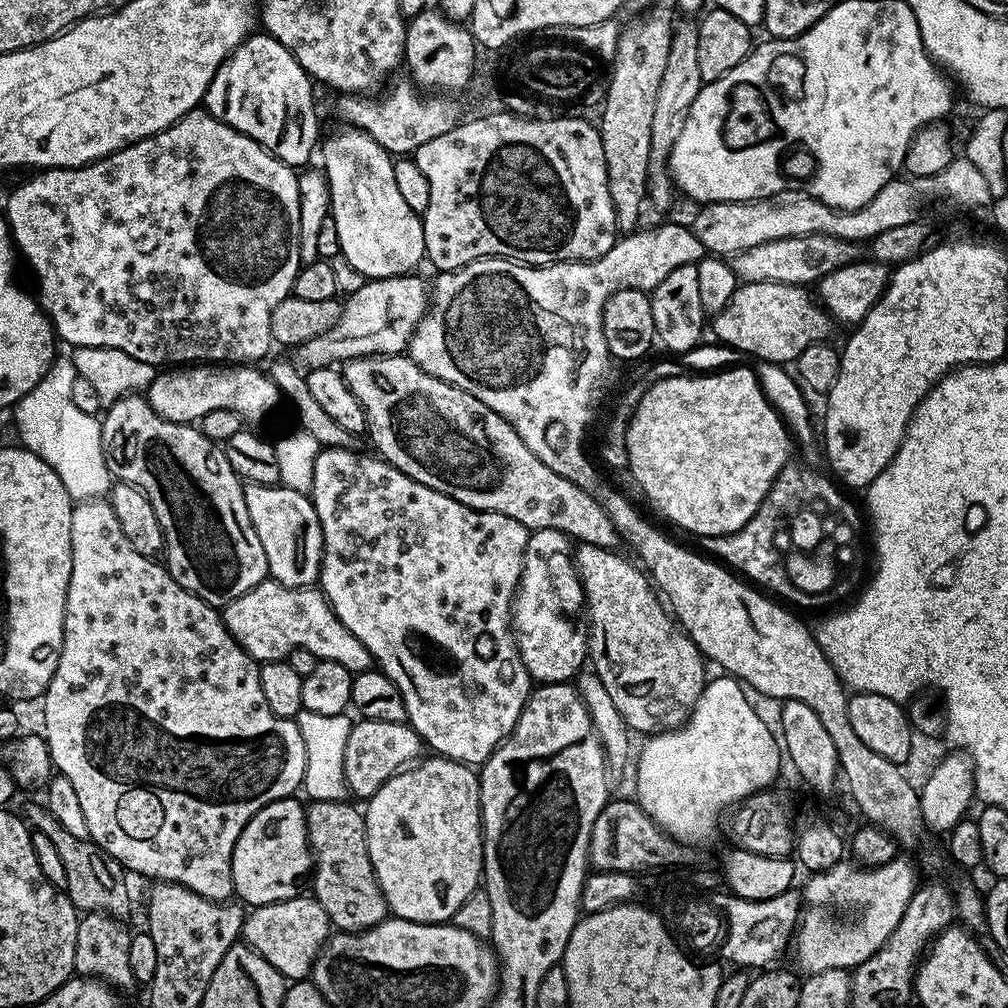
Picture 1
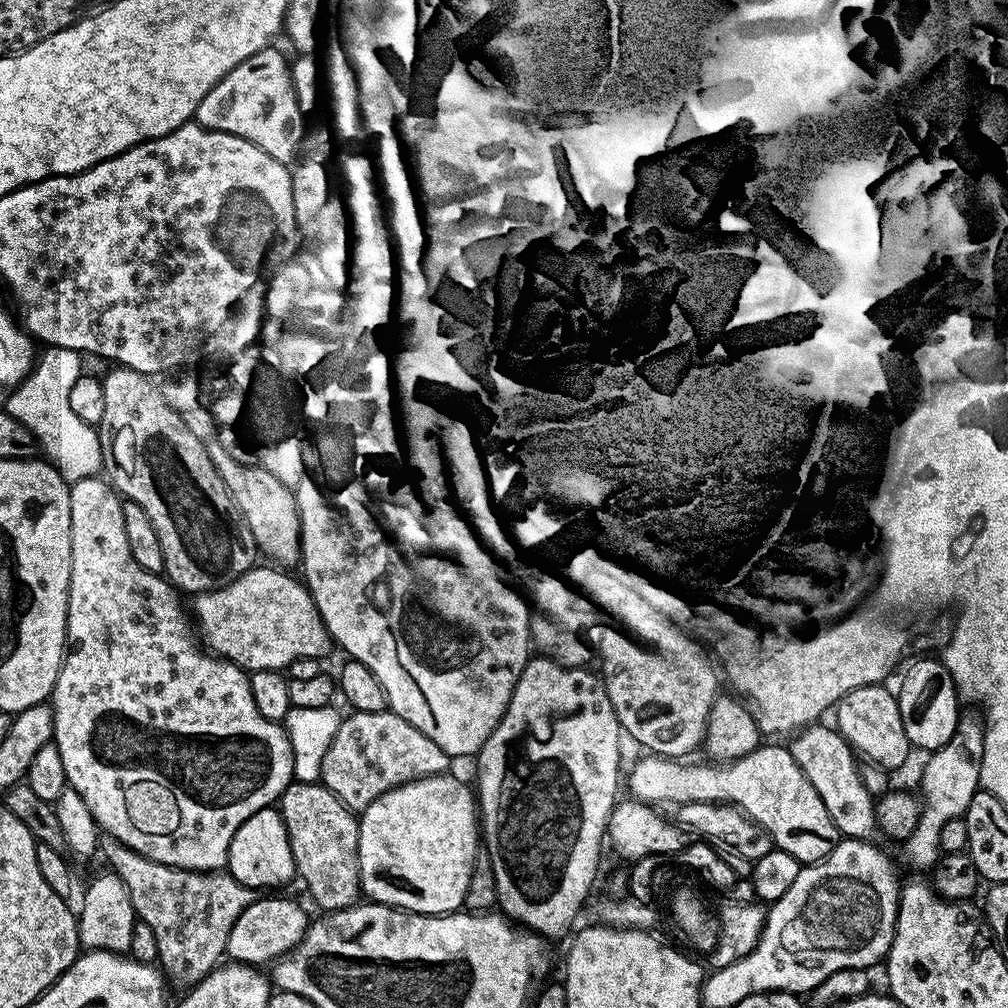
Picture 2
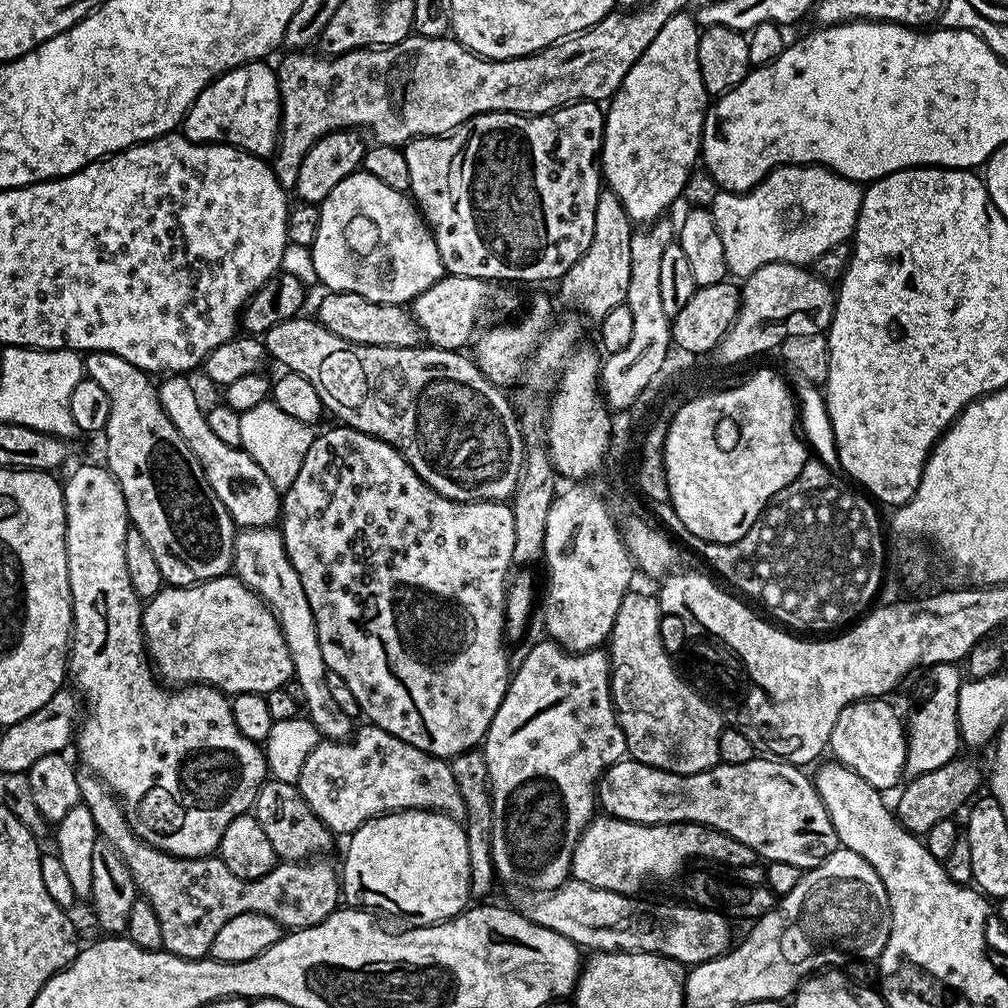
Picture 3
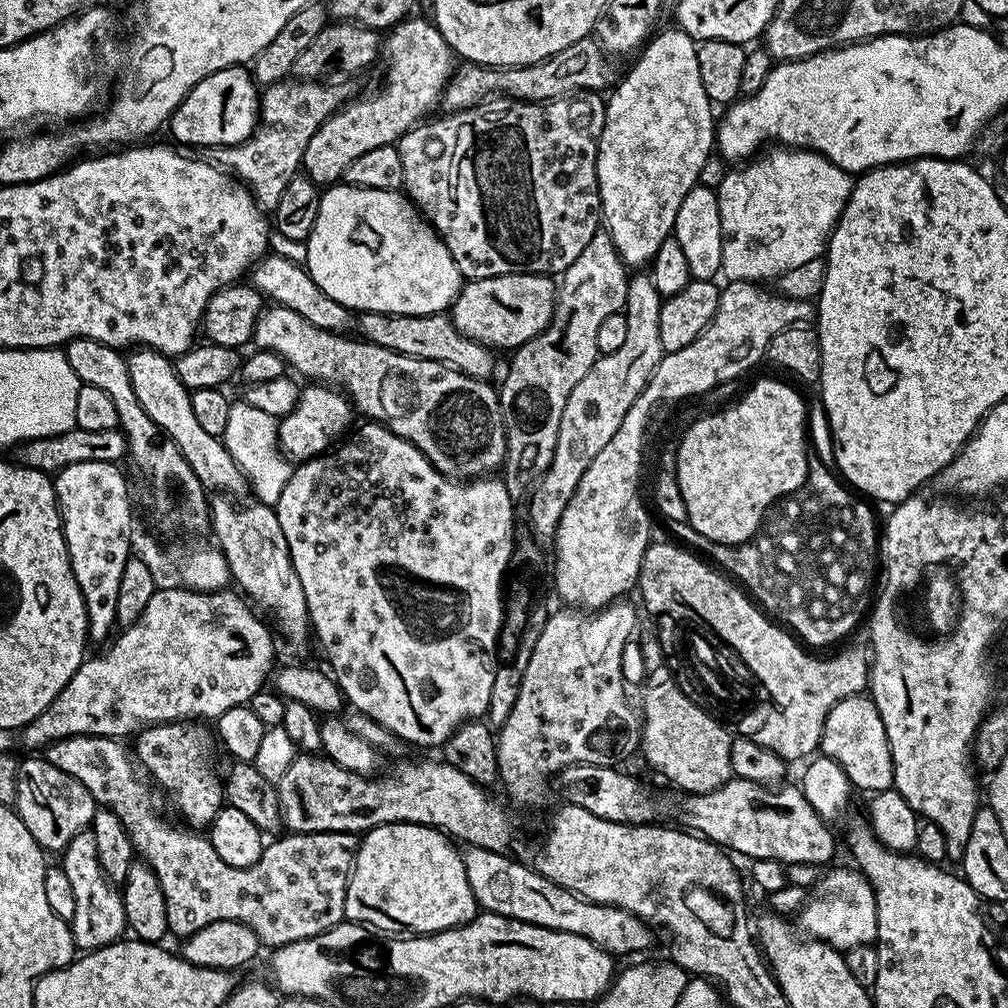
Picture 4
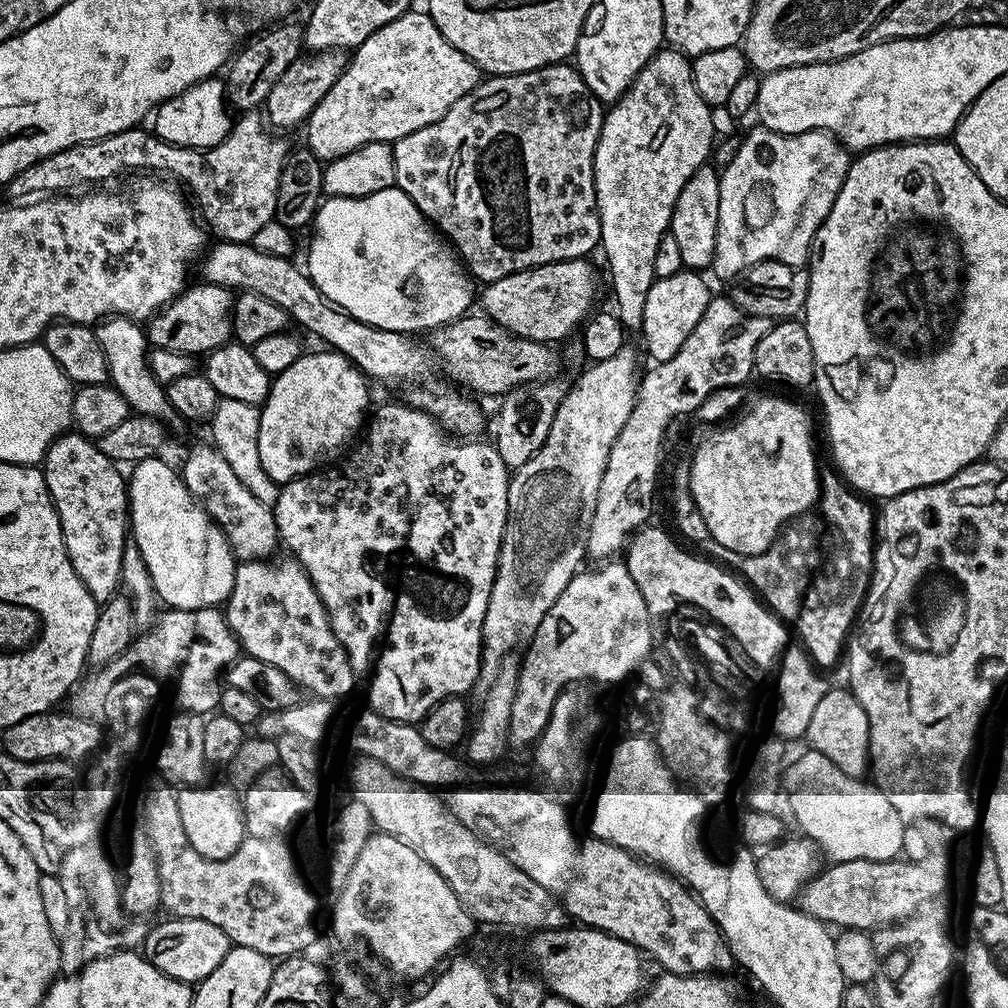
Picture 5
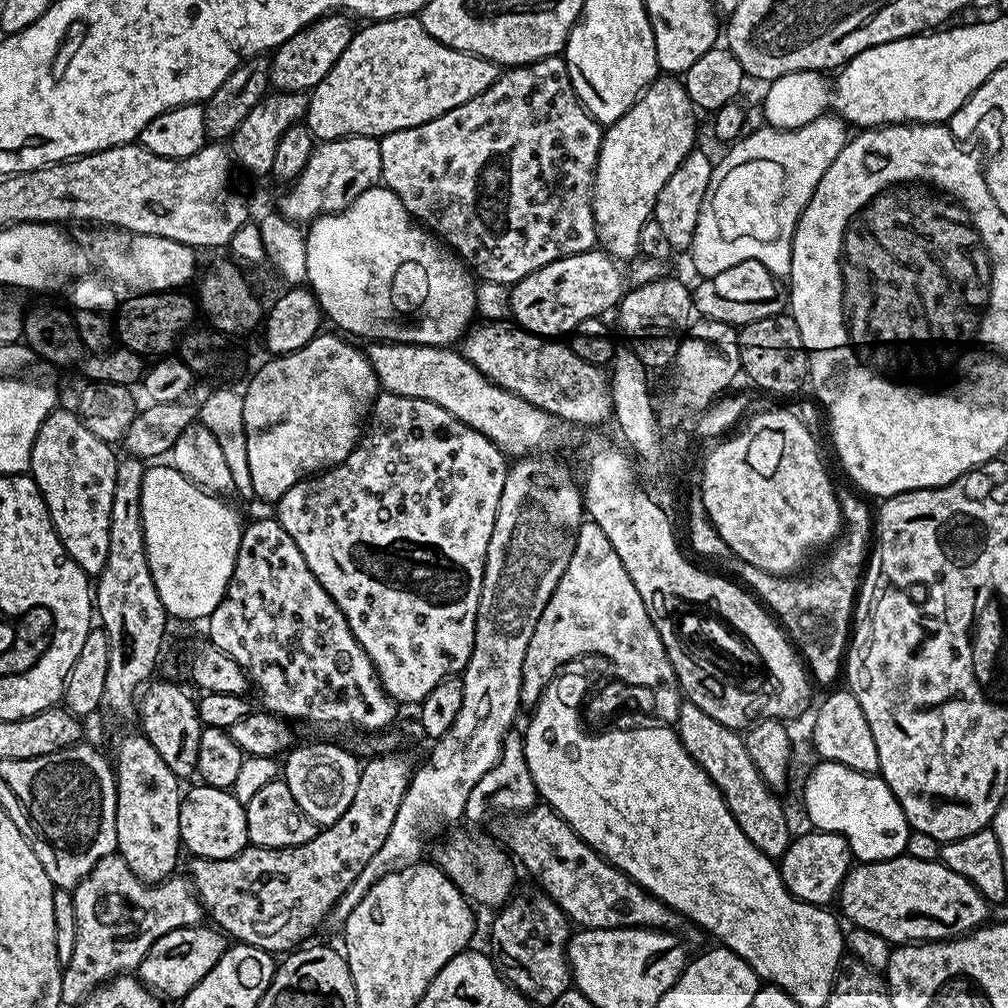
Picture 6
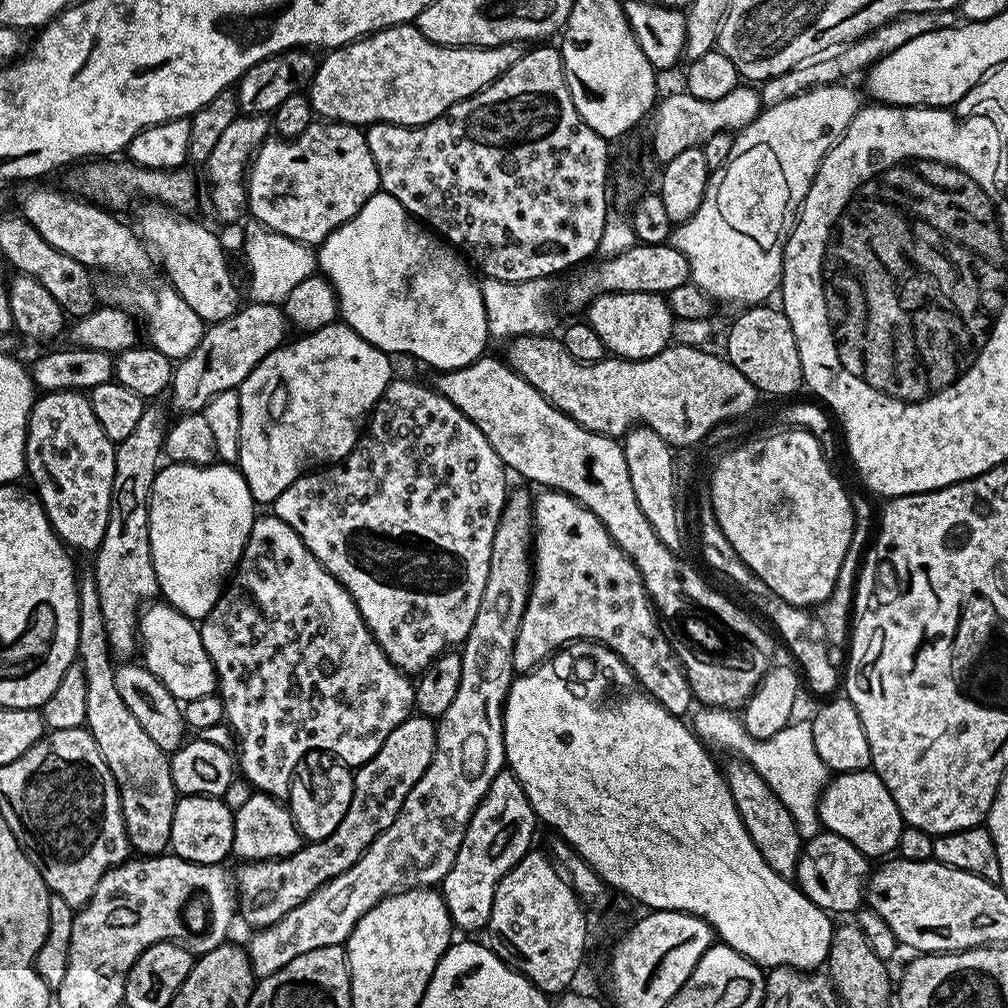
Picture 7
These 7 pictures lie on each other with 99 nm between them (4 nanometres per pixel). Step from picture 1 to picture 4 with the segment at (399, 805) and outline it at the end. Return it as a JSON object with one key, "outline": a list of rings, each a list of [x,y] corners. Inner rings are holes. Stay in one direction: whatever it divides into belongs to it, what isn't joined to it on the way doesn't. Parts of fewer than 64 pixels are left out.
{"outline":[[[383,824],[363,833],[356,849],[356,863],[352,865],[352,875],[348,877],[348,889],[346,890],[346,902],[344,903],[345,921],[363,924],[372,930],[381,928],[382,931],[388,932],[384,934],[431,934],[458,928],[460,925],[470,922],[477,914],[478,905],[474,894],[470,890],[470,882],[466,878],[466,866],[464,865],[461,849],[440,829],[431,828],[428,824]]]}

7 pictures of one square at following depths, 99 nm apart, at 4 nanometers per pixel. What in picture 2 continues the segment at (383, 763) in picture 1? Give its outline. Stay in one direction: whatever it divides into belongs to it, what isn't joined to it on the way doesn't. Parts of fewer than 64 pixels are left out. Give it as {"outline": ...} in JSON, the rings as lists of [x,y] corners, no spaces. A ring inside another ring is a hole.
{"outline":[[[387,711],[358,712],[352,716],[345,715],[338,726],[338,734],[334,734],[334,742],[330,742],[330,750],[326,750],[326,758],[322,760],[320,780],[330,794],[344,804],[353,814],[359,814],[374,803],[380,796],[401,788],[404,784],[419,782],[425,778],[435,777],[445,771],[446,757],[439,748],[434,747],[423,735],[413,732],[412,728]]]}

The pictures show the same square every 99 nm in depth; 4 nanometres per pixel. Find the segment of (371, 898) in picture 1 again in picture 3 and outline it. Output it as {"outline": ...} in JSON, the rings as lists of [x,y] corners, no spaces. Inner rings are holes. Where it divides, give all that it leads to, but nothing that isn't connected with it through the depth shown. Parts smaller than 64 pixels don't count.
{"outline":[[[271,778],[265,780],[256,795],[254,815],[266,838],[270,838],[274,854],[284,862],[303,862],[319,857],[334,840],[332,831],[317,818],[314,810],[310,810],[296,784],[287,784]]]}

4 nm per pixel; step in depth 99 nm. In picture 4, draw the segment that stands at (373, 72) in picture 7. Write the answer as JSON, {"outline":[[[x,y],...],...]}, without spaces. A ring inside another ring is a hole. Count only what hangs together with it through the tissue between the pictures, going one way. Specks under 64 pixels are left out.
{"outline":[[[412,19],[401,20],[383,41],[382,60],[388,63],[384,85],[365,100],[345,103],[304,144],[302,172],[315,184],[331,186],[343,181],[350,162],[362,158],[369,150],[378,150],[378,146],[396,144],[429,115],[427,112],[435,104],[441,103],[444,87],[452,79],[454,53],[431,19]]]}

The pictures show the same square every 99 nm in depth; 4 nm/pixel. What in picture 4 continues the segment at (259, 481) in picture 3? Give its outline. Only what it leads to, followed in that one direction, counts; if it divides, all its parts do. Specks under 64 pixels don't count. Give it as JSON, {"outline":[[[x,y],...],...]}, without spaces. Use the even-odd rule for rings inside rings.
{"outline":[[[143,346],[137,347],[131,355],[127,357],[130,386],[134,388],[134,398],[138,398],[142,410],[146,410],[146,414],[160,431],[174,441],[178,450],[182,450],[186,462],[190,462],[190,470],[194,470],[205,489],[216,494],[243,497],[240,495],[249,491],[248,479],[244,477],[238,462],[230,458],[223,439],[214,434],[206,434],[205,428],[198,423],[192,405],[192,392],[186,386],[182,386],[173,361],[163,352],[155,352],[152,348]]]}

